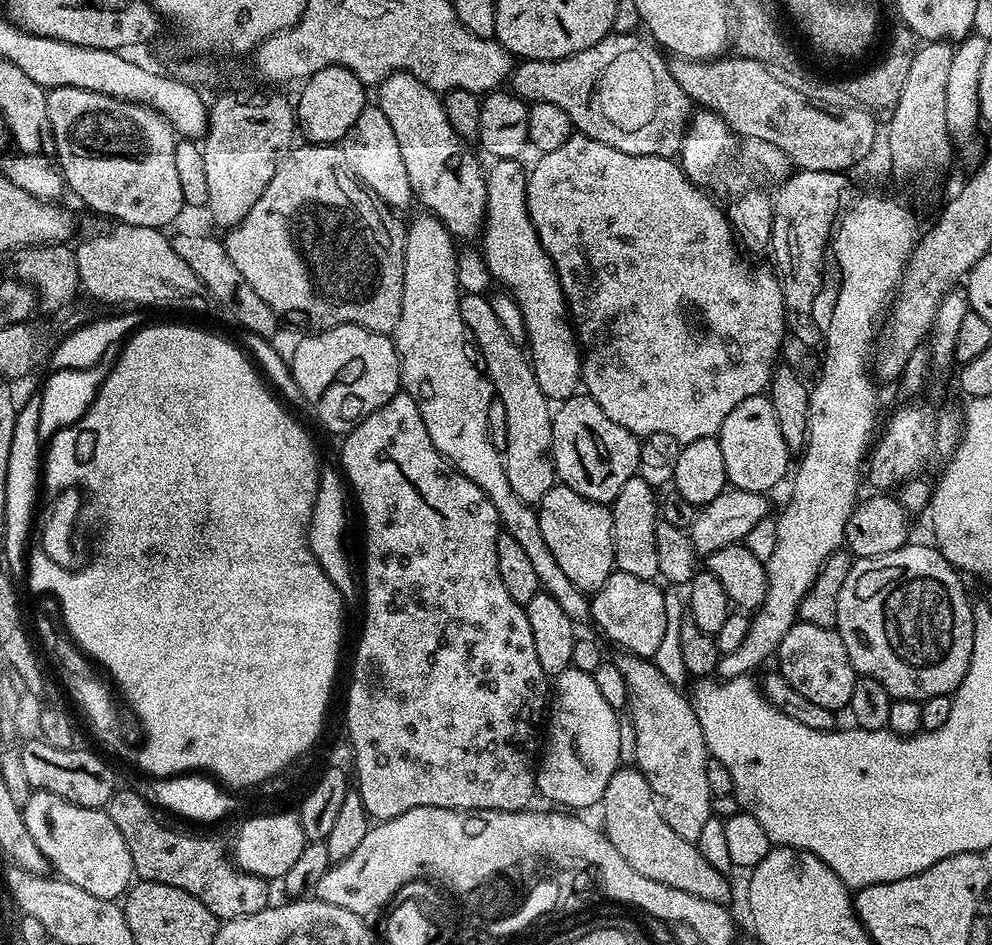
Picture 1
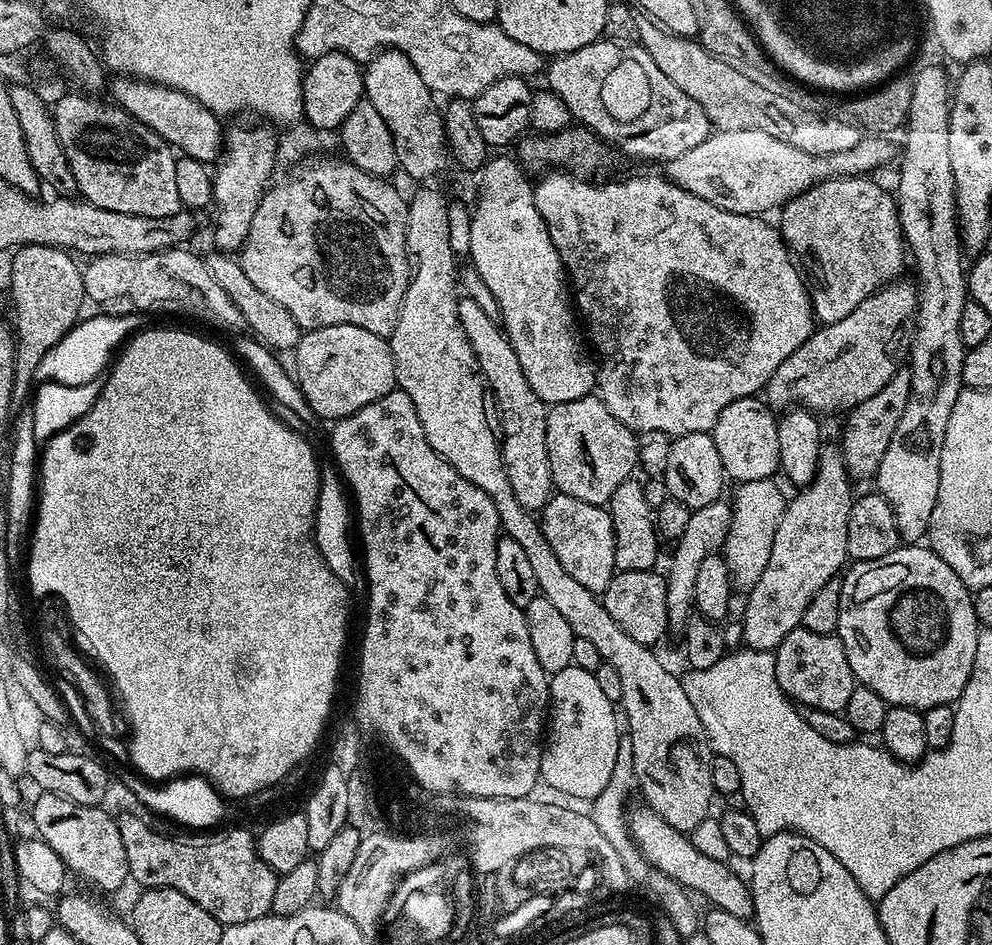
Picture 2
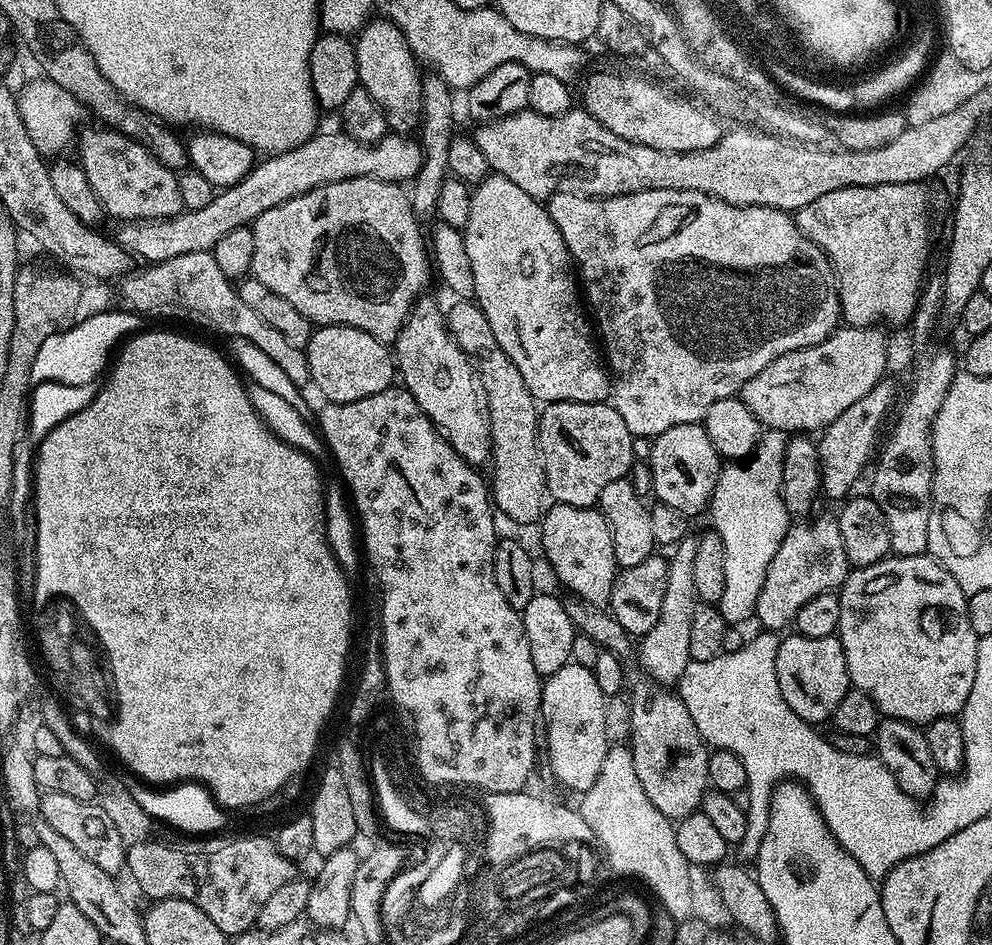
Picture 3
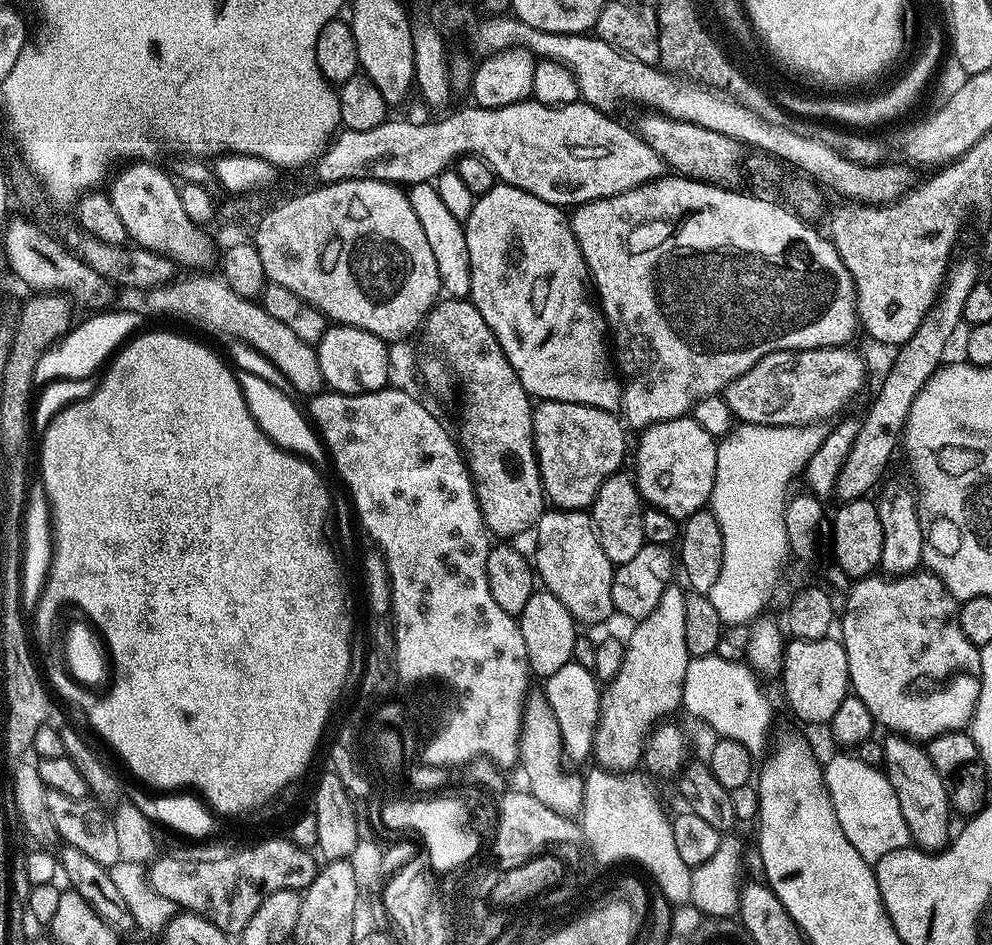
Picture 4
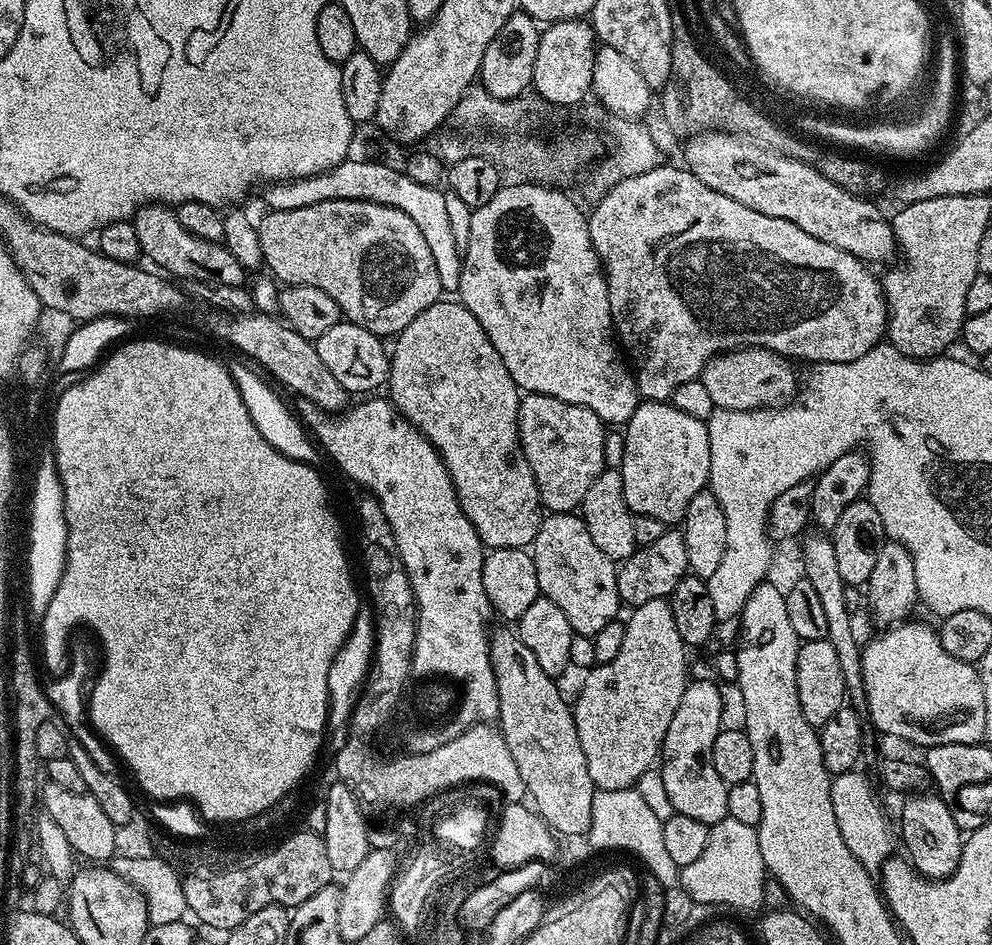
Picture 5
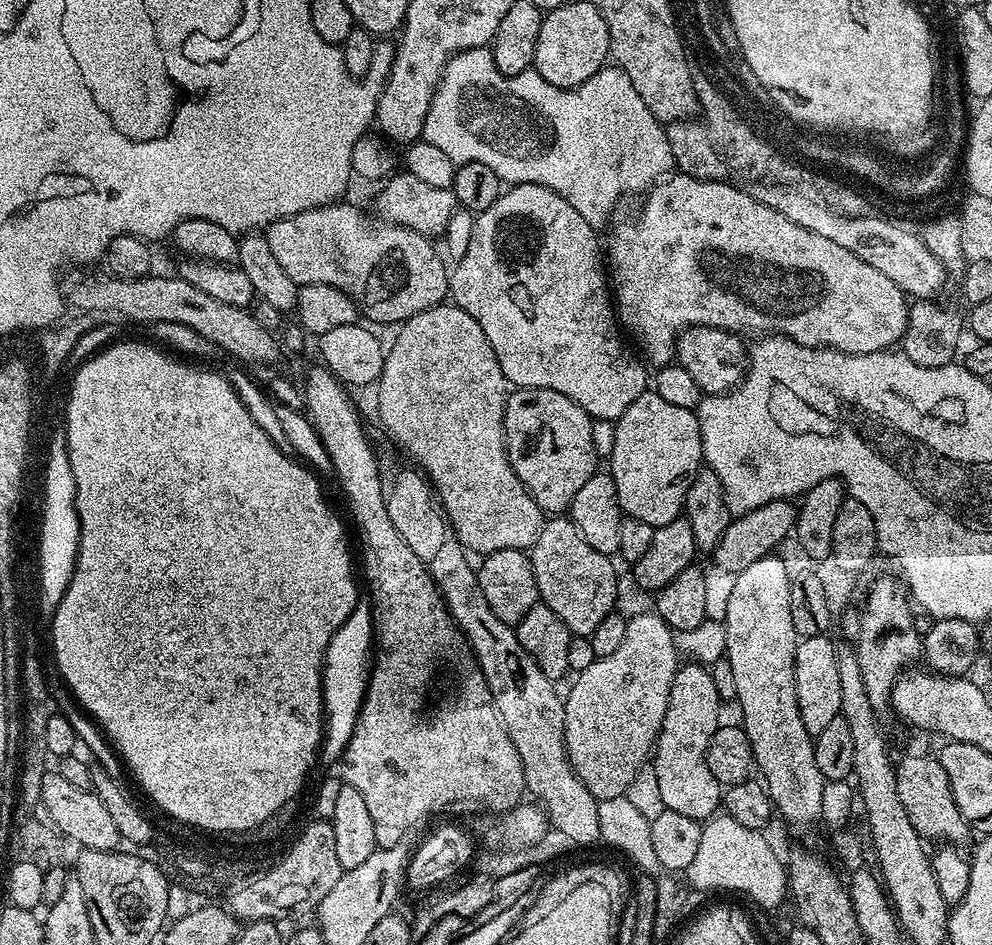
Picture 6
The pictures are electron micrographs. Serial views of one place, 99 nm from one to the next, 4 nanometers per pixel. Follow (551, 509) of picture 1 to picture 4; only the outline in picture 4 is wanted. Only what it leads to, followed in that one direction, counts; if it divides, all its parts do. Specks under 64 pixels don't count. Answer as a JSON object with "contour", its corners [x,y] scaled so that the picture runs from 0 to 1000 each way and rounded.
{"contour":[[[549,540],[544,546],[544,551],[540,553],[538,566],[540,566],[538,605],[543,617],[544,614],[548,617],[545,619],[550,625],[558,629],[558,633],[563,633],[563,637],[567,637],[567,641],[571,641],[571,646],[575,646],[575,650],[586,661],[605,660],[608,656],[619,652],[617,642],[619,599],[615,595],[615,590],[611,590],[607,578],[603,578],[603,569],[597,559],[596,545],[589,540]]]}

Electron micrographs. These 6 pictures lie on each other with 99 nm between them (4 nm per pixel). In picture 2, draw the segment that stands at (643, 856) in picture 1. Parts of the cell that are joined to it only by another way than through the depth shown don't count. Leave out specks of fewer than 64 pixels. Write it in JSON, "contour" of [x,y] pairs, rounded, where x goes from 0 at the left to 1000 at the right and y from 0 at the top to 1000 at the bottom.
{"contour":[[[652,853],[644,854],[637,855],[632,860],[633,877],[638,892],[657,919],[681,931],[695,945],[711,948],[717,960],[727,961],[744,971],[757,975],[760,969],[758,942],[752,934],[751,928],[749,931],[737,919],[737,913],[712,908],[712,904],[704,904],[704,899],[700,899],[697,888],[691,881],[679,878],[679,874],[672,872],[659,856]]]}

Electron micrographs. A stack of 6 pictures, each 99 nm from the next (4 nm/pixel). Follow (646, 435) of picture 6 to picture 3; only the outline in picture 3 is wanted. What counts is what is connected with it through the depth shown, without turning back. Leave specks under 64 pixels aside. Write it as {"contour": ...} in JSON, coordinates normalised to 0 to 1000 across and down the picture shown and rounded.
{"contour":[[[709,448],[679,451],[660,462],[656,470],[657,479],[653,483],[653,495],[657,498],[657,521],[661,524],[660,528],[671,535],[679,535],[679,540],[688,540],[695,548],[701,547],[701,542],[706,542],[709,538],[711,541],[718,532],[720,514],[726,505],[728,484],[720,476]]]}

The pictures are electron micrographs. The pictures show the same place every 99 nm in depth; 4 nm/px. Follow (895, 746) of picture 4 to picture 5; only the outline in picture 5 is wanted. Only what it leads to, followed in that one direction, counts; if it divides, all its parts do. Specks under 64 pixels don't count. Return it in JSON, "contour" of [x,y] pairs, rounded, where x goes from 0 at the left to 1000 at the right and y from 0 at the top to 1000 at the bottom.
{"contour":[[[931,840],[916,841],[912,846],[915,848],[907,855],[907,885],[911,888],[912,897],[910,901],[919,917],[934,931],[953,931],[966,921],[973,886],[969,876],[962,870],[962,861],[958,861],[948,841],[927,841]]]}

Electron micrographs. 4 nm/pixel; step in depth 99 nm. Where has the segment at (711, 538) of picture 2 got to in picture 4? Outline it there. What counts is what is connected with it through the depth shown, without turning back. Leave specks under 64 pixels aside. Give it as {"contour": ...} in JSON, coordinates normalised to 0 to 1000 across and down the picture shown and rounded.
{"contour":[[[675,620],[663,633],[663,641],[650,656],[644,657],[641,665],[631,673],[627,709],[618,720],[608,725],[605,733],[605,759],[601,764],[601,780],[597,786],[599,804],[606,814],[617,818],[636,818],[640,808],[649,803],[649,790],[653,788],[653,780],[666,764],[672,763],[680,749],[686,748],[690,740],[690,719],[695,692],[692,688],[692,626],[689,621]]]}

